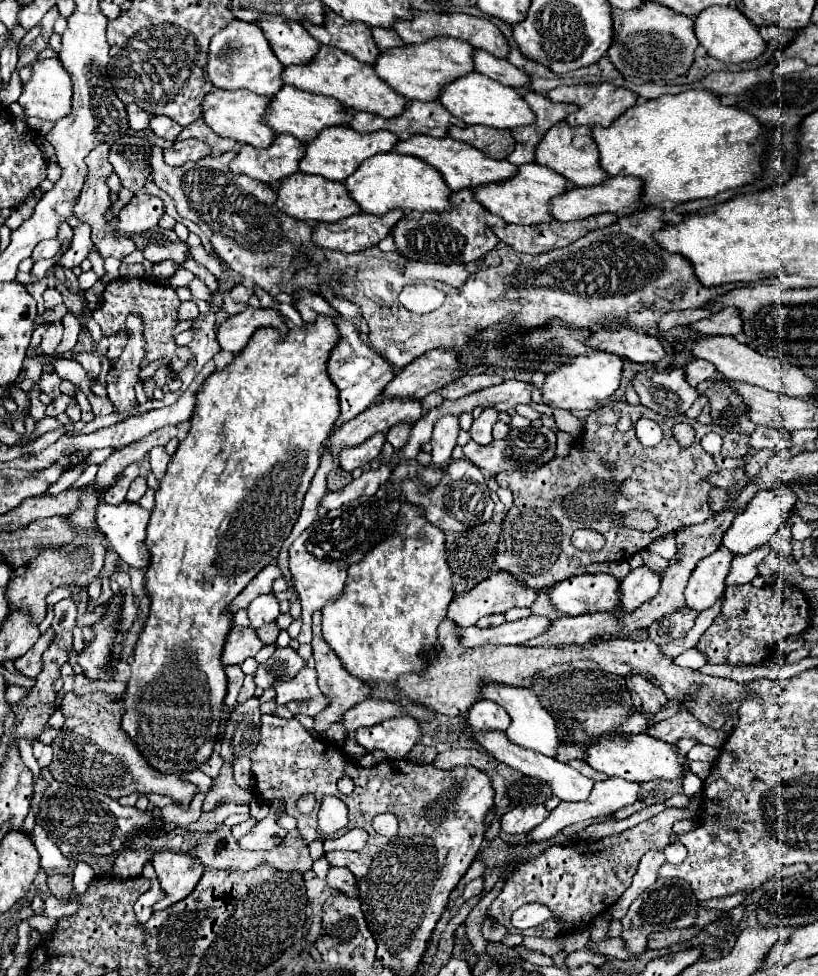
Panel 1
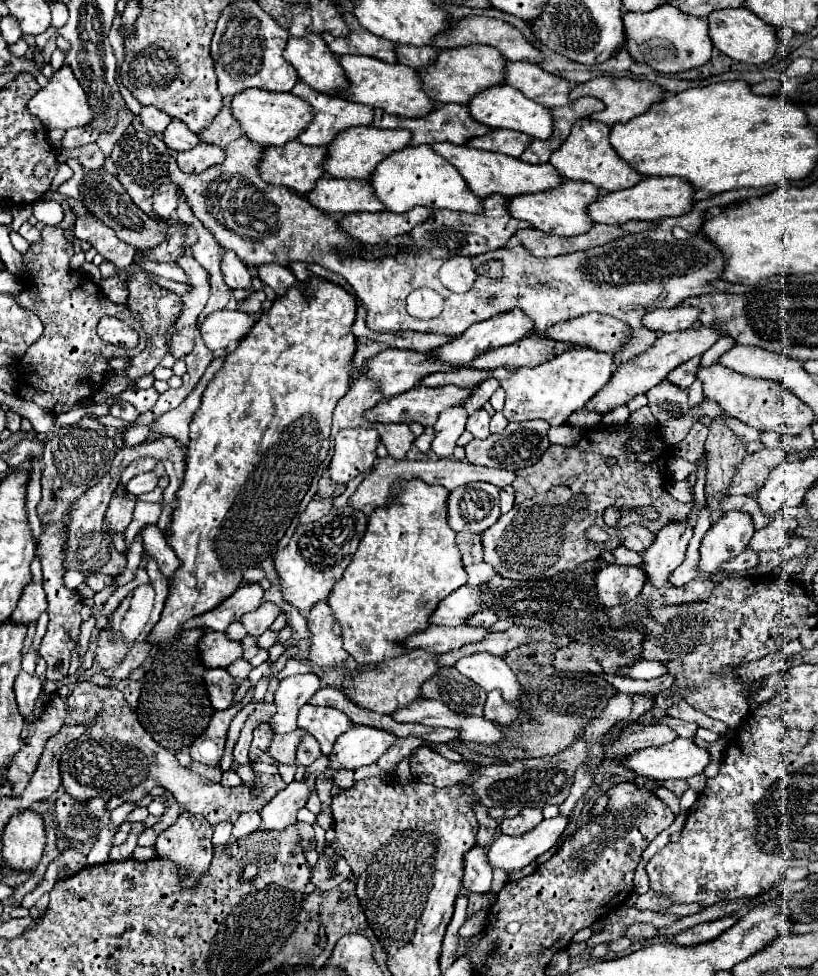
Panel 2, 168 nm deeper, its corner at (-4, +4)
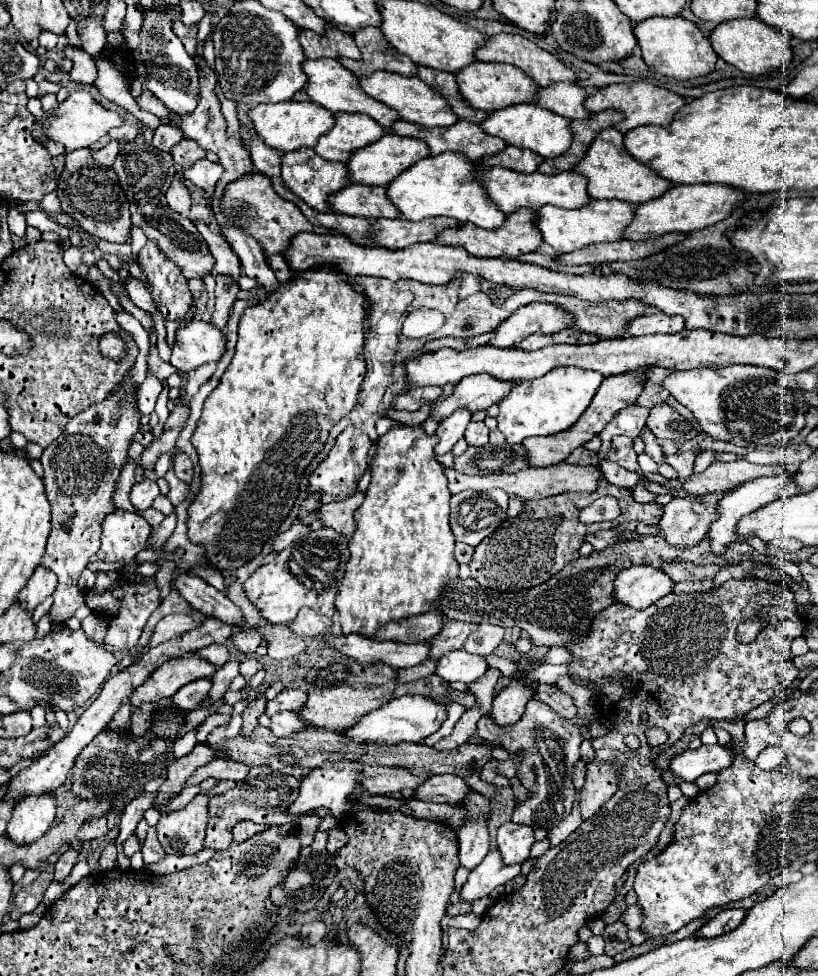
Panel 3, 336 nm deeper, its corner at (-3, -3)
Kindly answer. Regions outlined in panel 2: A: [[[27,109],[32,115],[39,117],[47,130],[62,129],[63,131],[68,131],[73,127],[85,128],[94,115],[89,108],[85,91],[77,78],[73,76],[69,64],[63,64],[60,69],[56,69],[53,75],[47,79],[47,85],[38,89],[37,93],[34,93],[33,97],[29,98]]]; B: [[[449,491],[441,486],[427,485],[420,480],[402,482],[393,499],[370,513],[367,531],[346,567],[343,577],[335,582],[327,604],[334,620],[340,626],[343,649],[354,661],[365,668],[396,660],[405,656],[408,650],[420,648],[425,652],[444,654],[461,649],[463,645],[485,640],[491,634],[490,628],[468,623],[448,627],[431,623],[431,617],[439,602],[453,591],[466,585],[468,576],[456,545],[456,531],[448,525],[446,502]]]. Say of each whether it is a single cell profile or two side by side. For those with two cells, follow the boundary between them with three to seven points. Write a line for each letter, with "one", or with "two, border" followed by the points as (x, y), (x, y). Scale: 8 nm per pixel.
A: one
B: two, border (431, 623), (407, 639), (406, 647), (408, 649)

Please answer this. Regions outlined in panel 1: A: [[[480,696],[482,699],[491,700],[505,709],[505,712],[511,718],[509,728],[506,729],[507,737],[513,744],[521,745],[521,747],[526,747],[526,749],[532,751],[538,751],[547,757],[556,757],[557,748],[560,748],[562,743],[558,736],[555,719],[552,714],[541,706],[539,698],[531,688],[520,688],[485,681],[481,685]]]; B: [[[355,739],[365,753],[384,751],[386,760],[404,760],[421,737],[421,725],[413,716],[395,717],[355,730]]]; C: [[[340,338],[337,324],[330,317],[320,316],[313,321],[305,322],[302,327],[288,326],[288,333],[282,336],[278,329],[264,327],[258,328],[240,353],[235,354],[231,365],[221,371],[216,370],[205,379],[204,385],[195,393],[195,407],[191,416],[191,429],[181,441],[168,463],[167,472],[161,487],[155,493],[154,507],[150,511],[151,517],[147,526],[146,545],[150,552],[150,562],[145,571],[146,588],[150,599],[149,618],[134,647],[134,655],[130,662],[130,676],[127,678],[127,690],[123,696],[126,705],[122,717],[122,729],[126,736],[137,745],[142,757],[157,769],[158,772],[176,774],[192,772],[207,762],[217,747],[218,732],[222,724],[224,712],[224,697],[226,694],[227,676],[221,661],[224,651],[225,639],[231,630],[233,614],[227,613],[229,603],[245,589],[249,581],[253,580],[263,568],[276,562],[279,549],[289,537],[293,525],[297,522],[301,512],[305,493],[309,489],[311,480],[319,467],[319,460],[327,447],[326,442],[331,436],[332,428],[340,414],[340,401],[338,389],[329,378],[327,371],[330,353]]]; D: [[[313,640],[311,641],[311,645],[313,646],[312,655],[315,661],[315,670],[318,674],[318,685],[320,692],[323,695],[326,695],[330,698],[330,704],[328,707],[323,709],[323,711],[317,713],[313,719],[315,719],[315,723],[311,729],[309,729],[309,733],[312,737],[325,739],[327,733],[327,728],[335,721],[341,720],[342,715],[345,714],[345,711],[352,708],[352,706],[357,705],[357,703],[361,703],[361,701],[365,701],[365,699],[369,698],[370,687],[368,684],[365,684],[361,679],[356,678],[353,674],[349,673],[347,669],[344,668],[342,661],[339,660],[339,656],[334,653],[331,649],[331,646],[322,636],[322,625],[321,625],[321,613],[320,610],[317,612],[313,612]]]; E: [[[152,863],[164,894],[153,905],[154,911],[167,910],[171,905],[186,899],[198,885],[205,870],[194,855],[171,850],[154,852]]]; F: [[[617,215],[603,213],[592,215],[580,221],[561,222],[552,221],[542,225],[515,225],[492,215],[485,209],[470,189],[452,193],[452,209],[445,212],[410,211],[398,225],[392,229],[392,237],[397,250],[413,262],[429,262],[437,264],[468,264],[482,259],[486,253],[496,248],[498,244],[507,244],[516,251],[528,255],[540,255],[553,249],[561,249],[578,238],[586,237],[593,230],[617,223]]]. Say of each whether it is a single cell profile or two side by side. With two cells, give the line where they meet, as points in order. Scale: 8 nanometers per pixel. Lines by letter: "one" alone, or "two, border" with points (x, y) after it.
A: one
B: one
C: one
D: one
E: one
F: two, border (508, 224), (504, 226), (496, 225), (492, 229), (492, 232), (501, 242)

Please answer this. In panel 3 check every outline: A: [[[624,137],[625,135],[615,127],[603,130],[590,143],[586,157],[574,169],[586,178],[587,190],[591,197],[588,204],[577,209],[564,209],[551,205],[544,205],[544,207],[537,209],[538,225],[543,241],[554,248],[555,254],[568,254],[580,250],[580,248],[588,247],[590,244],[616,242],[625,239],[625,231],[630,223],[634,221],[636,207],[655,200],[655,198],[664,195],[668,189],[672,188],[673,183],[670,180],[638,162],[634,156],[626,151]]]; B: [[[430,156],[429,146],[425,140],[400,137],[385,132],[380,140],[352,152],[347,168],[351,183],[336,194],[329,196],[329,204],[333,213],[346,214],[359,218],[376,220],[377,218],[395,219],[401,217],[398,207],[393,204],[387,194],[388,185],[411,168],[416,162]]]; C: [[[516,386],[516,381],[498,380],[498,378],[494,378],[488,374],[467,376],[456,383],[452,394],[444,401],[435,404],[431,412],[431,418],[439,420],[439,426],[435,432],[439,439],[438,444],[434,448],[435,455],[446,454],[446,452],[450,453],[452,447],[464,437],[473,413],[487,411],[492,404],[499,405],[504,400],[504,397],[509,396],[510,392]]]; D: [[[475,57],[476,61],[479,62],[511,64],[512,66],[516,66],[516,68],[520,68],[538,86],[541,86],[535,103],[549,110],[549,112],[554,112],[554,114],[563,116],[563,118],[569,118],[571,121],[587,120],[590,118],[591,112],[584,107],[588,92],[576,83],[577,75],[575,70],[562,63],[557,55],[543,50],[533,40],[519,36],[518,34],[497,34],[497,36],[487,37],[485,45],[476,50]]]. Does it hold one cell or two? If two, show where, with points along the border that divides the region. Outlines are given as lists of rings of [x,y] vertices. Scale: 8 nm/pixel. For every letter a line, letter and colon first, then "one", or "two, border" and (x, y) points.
A: two, border (591, 199), (621, 199), (628, 201), (635, 207)
B: two, border (351, 183), (369, 185), (387, 186)
C: two, border (473, 412), (465, 407), (458, 407), (439, 421)
D: two, border (575, 83), (573, 81), (560, 81), (541, 87)

